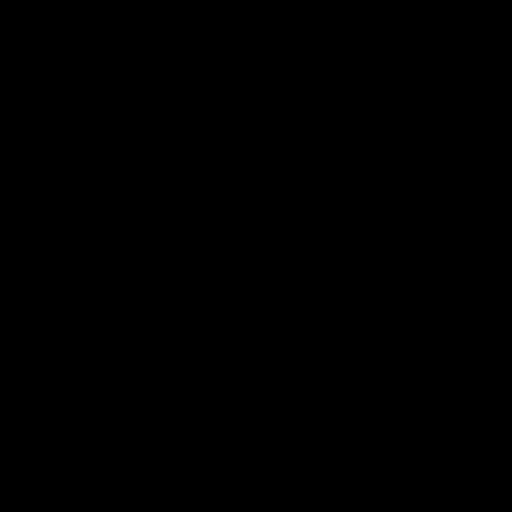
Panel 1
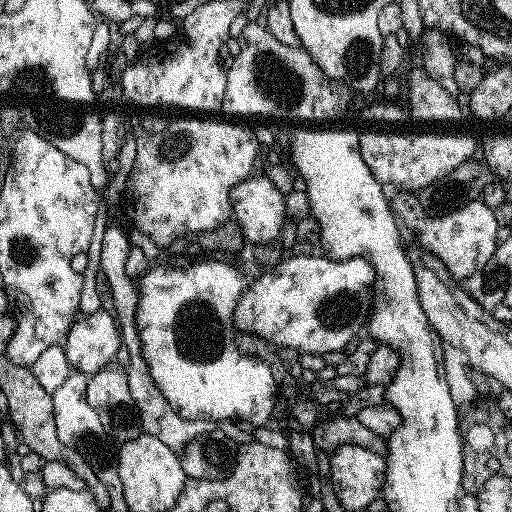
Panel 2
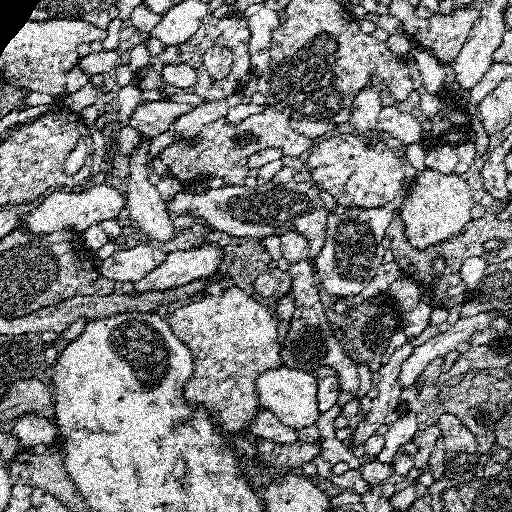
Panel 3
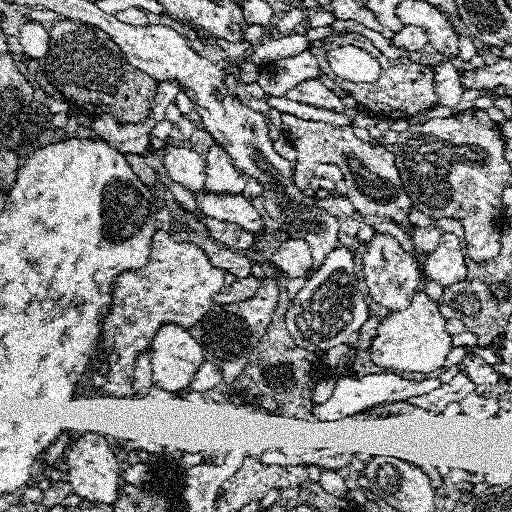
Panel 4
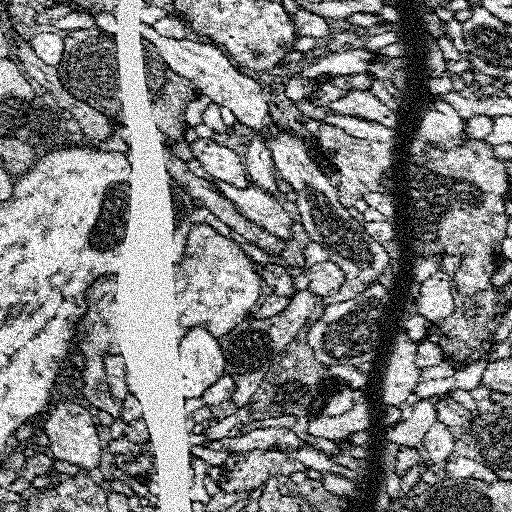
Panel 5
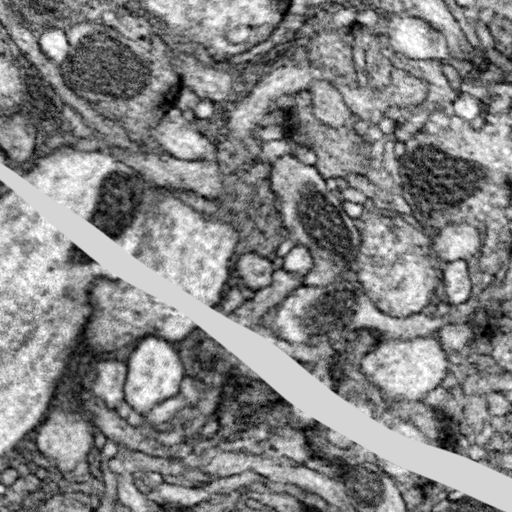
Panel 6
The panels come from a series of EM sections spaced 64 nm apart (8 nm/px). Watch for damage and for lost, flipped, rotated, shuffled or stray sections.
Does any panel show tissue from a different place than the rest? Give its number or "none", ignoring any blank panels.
2

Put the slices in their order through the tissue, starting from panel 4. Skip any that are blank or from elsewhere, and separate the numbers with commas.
4, 5, 3, 6

